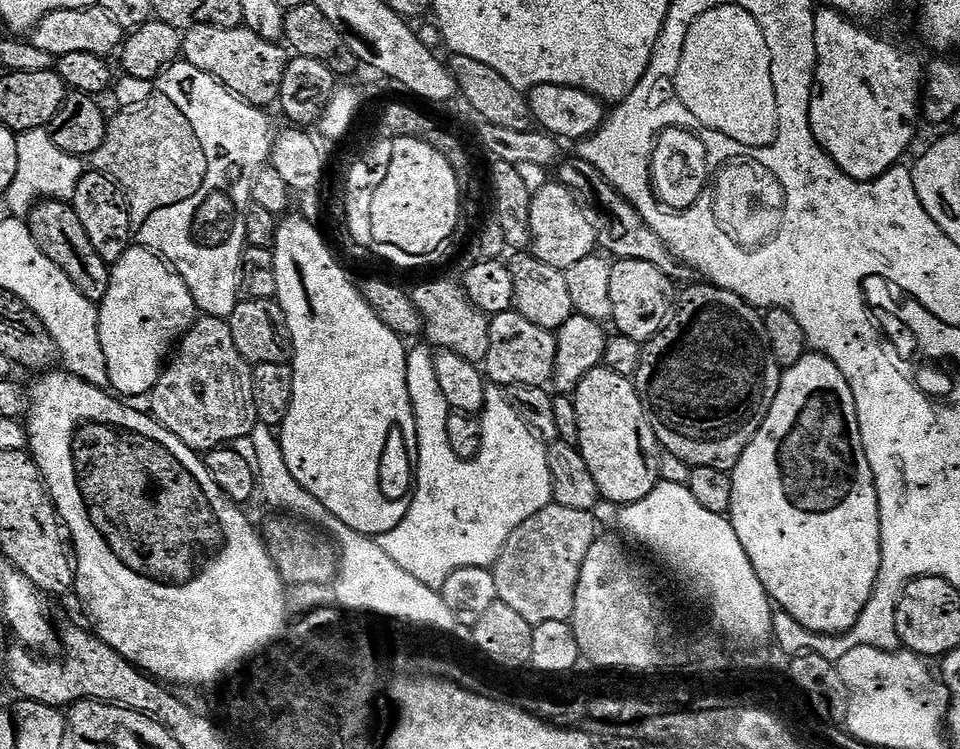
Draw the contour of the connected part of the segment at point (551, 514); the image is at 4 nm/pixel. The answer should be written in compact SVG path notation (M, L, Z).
M555 502L534 514L534 518L526 518L526 522L522 522L522 526L514 530L514 534L506 542L502 554L491 569L498 600L510 606L515 613L522 614L526 622L533 626L542 622L571 621L582 564L586 562L590 548L598 539L596 518L593 513L586 510L570 510L570 506L562 506Z

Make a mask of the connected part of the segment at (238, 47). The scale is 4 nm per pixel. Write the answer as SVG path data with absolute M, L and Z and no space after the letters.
M194 26L184 32L183 63L198 66L210 74L220 84L225 84L236 96L241 96L247 104L267 109L280 99L282 78L286 74L290 56L274 40L262 38L254 30L246 27L219 28L218 26Z

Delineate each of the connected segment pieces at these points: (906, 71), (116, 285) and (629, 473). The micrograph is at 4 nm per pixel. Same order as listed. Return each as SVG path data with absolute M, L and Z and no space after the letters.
M847 18L841 19L840 36L817 35L814 45L816 74L812 82L812 101L808 111L810 130L824 152L842 171L855 180L877 180L897 167L904 151L916 136L916 123L921 123L922 81L924 68L912 52L879 40L875 31Z
M129 246L111 270L110 290L98 304L108 382L111 391L121 397L147 397L163 374L174 346L196 323L198 309L190 286L168 261L148 248Z
M601 366L582 378L574 399L578 410L578 447L586 466L590 466L590 474L594 474L594 482L598 482L601 497L615 506L646 498L646 494L661 483L662 449L635 383L629 377L614 374L614 370Z

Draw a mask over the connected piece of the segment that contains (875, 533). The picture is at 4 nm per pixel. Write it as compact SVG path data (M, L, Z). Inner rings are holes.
M806 354L794 366L783 369L778 386L778 394L774 398L774 406L770 406L770 414L762 422L758 434L746 446L742 458L736 463L731 473L734 486L734 498L730 519L734 526L734 534L738 534L738 542L742 542L742 550L746 550L746 558L754 566L754 574L762 582L766 594L779 611L790 614L808 632L821 632L824 636L841 636L849 632L858 622L858 614L866 610L866 602L870 602L870 594L874 594L874 582L878 582L878 570L882 562L882 542L880 541L880 511L878 510L878 494L874 474L870 470L870 462L866 462L866 450L862 450L862 434L858 430L858 410L854 406L854 394L850 390L850 382L830 362L828 356Z

